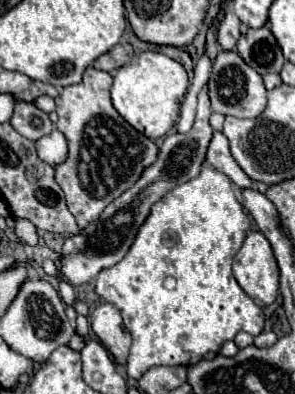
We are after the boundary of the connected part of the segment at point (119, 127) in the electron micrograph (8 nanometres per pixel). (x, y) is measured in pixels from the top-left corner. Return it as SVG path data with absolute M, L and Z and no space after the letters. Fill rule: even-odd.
M88 68L80 84L66 86L56 98L56 128L68 142L68 158L56 166L56 182L66 194L68 210L80 228L96 222L102 210L120 194L124 194L142 172L156 162L158 146L154 140L136 132L112 106L112 76L108 72Z

